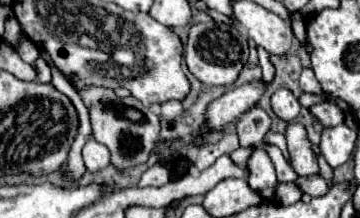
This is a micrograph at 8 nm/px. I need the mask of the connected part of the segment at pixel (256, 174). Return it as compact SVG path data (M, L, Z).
M255 148L247 166L249 166L249 172L251 172L249 174L249 186L253 190L257 190L265 200L273 200L279 182L277 182L275 168L273 168L269 156L261 148Z

